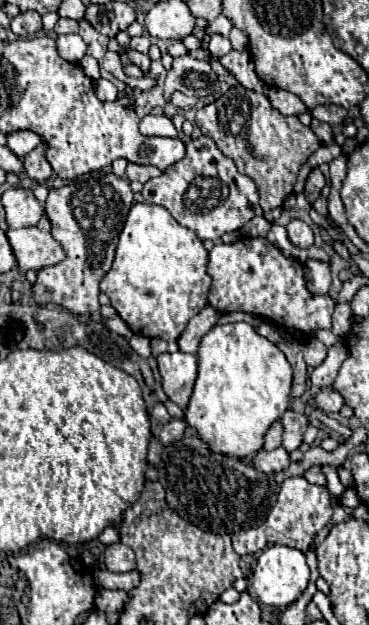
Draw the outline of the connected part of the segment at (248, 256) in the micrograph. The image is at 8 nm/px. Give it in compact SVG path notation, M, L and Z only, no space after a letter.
M244 237L236 243L224 245L214 243L208 253L208 275L212 279L208 305L220 313L246 311L252 315L266 317L282 329L296 329L310 335L316 329L332 327L332 297L316 297L306 289L304 267L292 257L286 257L268 239Z

